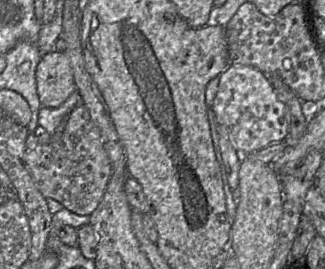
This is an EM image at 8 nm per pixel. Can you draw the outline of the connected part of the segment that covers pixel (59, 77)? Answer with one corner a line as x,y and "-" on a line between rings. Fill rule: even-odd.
64,52
43,55
35,70
35,80
41,107
57,108
75,90
69,58

